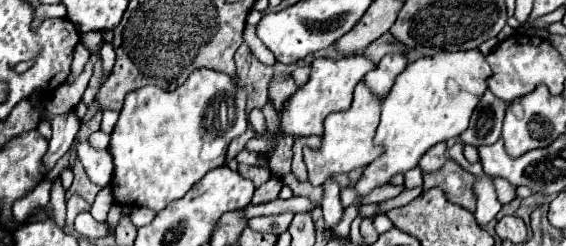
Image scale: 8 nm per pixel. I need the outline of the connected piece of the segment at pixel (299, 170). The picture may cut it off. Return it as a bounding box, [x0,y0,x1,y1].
[291,136,310,182]

